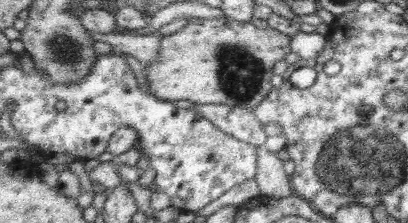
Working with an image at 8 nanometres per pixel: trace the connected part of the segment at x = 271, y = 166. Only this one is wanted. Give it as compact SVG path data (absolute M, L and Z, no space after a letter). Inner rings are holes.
M262 146L258 157L256 182L263 195L272 198L288 198L294 194L291 177L284 170L284 161L276 153Z

